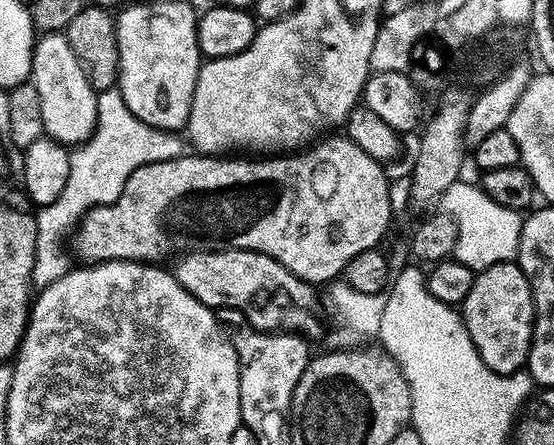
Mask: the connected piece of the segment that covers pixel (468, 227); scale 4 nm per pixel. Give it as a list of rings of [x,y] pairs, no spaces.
[[[460,179],[453,182],[437,202],[438,208],[459,225],[453,257],[475,273],[491,265],[512,262],[518,253],[519,235],[524,223],[522,214],[492,201],[478,184],[466,181]]]

